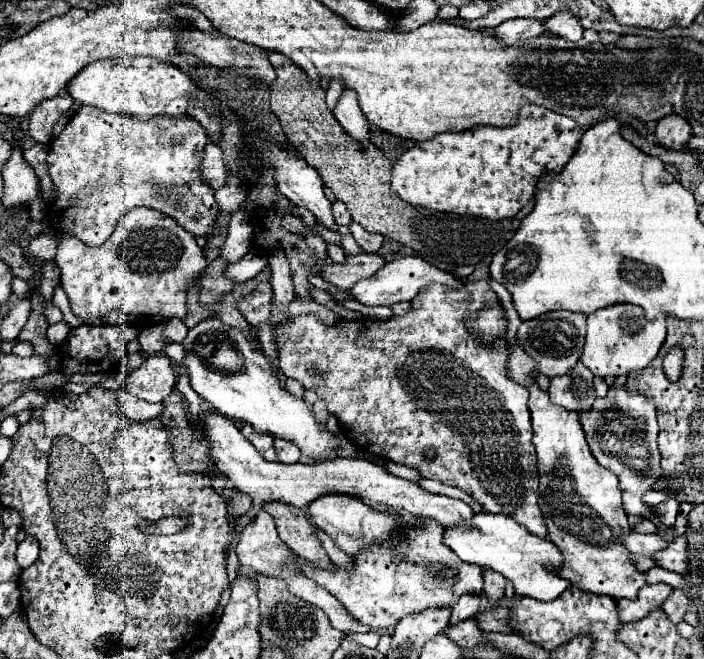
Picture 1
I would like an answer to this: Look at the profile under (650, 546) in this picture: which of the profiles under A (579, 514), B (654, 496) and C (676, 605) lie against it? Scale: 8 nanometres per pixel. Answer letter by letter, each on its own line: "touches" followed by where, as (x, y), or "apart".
A: touches (626, 545)
B: apart
C: apart

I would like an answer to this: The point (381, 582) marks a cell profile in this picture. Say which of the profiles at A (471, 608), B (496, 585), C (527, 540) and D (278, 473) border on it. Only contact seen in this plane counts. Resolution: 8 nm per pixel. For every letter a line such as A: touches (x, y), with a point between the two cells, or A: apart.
A: touches (462, 596)
B: touches (483, 580)
C: touches (456, 553)
D: touches (433, 520)

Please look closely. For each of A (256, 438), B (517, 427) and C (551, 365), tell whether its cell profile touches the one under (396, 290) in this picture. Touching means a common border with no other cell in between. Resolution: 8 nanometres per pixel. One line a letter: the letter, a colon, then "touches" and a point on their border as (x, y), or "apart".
A: apart
B: touches (438, 284)
C: apart

